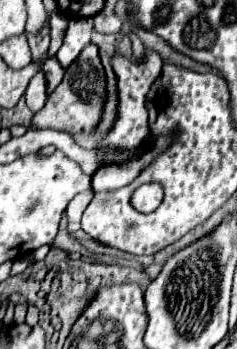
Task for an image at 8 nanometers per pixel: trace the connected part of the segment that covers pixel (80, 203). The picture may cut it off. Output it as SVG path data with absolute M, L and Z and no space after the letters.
M81 194L81 196L75 196L69 206L67 206L67 218L69 218L69 226L67 230L69 232L77 232L81 228L81 214L83 210L87 208L87 204L91 202L91 194Z

